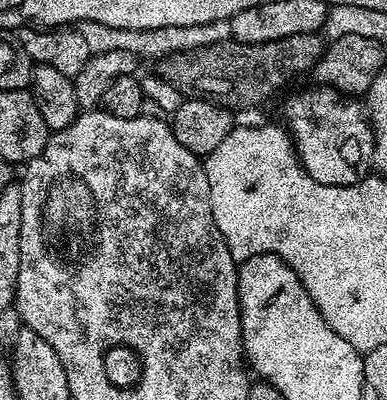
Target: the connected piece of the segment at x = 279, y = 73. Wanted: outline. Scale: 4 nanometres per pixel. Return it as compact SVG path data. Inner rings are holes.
M294 33L294 37L278 37L278 41L266 41L258 45L229 41L215 43L202 49L174 53L159 60L155 64L155 74L180 91L190 99L211 99L220 107L237 109L236 107L256 107L264 103L279 87L287 85L291 79L304 75L315 68L316 62L326 50L326 39L320 33Z

